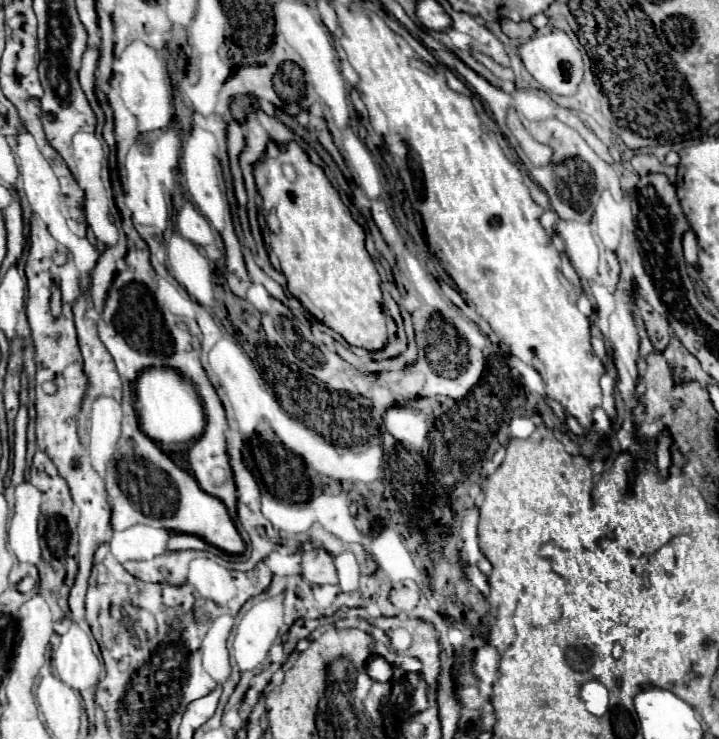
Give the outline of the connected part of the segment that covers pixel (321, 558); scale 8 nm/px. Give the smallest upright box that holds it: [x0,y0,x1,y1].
[302,548,338,584]

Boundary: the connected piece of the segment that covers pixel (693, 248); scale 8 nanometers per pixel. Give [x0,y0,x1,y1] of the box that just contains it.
[684,230,698,268]

